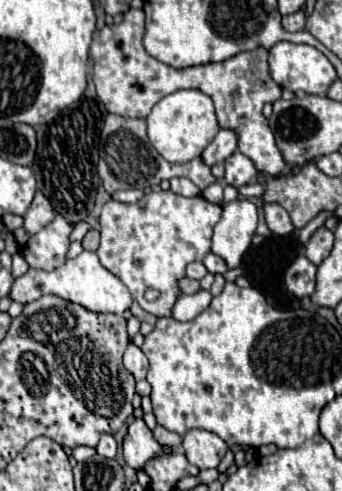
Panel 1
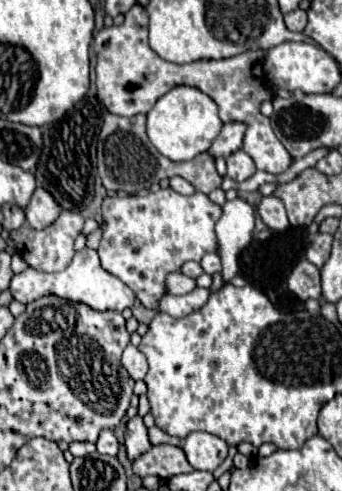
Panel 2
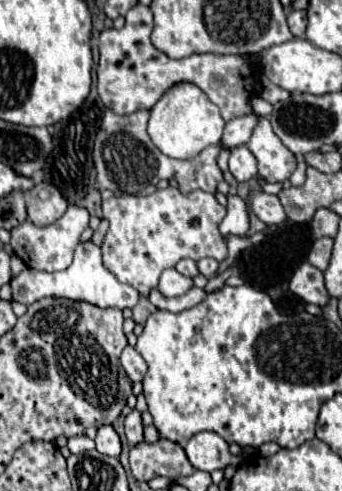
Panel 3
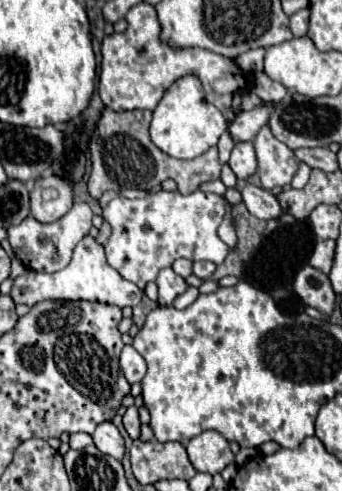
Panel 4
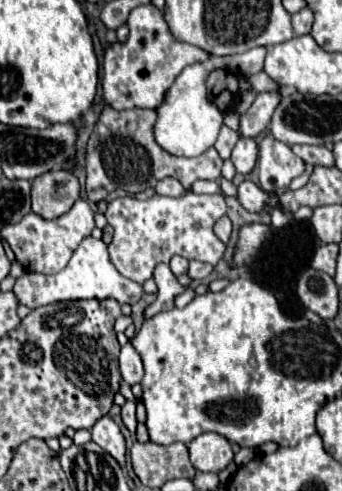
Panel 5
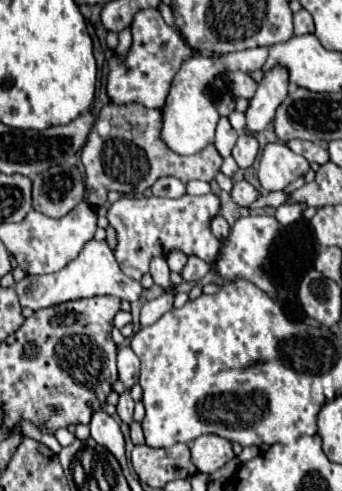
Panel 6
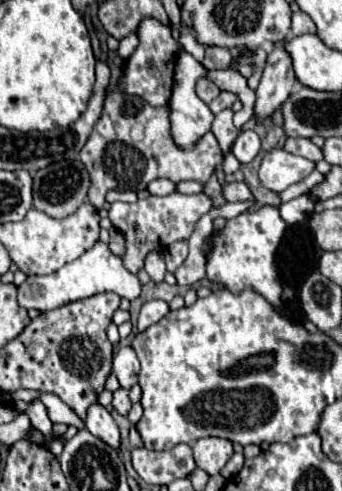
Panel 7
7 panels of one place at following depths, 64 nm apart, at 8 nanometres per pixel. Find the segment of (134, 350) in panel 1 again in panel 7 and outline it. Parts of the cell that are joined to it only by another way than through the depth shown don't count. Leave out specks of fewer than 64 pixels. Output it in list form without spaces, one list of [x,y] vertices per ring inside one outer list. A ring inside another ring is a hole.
[[[130,346],[120,348],[114,354],[114,374],[120,380],[120,386],[130,390],[136,384],[136,376],[140,372],[140,362]]]

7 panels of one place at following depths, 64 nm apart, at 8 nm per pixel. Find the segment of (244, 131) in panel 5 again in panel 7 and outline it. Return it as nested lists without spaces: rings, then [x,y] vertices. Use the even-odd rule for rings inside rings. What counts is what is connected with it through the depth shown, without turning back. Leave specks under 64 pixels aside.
[[[276,44],[276,50],[268,54],[268,62],[264,66],[260,86],[256,90],[256,104],[254,104],[254,116],[258,120],[266,120],[272,116],[274,110],[278,110],[284,100],[290,96],[290,90],[296,82],[292,62],[288,52],[282,44]]]

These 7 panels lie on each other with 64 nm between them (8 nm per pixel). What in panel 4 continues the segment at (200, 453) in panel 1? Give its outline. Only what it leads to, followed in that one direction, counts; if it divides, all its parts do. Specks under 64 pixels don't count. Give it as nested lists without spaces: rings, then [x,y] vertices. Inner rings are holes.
[[[202,432],[194,436],[188,442],[186,450],[188,450],[192,466],[198,472],[216,474],[234,462],[234,454],[230,452],[226,438],[220,436],[218,432]]]

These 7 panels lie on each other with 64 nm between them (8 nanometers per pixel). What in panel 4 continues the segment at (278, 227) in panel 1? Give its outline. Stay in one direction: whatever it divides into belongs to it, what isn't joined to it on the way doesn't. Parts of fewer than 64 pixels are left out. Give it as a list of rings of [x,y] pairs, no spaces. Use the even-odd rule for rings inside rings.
[[[246,184],[246,188],[242,190],[242,200],[250,214],[254,214],[260,220],[276,220],[284,214],[284,210],[278,204],[278,198],[270,190]]]

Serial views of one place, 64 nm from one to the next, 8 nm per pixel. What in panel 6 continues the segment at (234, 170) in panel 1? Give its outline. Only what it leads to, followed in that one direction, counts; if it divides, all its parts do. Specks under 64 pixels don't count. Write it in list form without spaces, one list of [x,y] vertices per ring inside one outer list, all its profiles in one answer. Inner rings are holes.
[[[242,134],[232,150],[232,158],[240,168],[250,168],[258,154],[258,142],[252,134]]]

